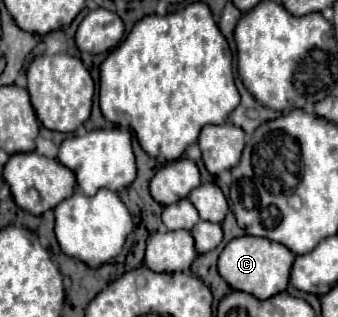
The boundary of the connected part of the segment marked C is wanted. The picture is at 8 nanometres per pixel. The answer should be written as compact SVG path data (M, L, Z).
M243 235L225 245L219 255L219 275L231 285L231 289L245 291L257 299L269 299L289 285L289 271L293 265L295 255L275 241L267 241L265 237L251 237Z

